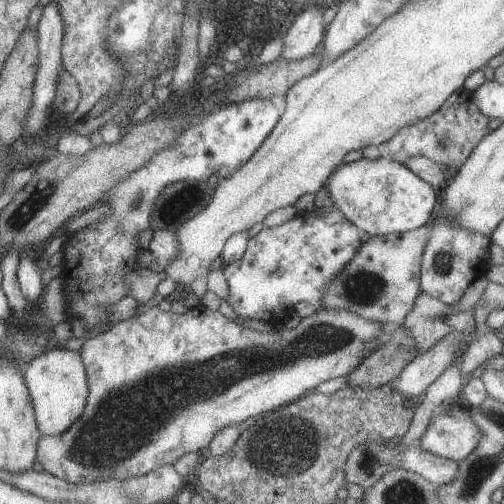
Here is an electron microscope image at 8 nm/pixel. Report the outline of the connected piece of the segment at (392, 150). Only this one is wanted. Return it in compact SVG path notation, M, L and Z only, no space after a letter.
M464 87L457 88L453 93L449 94L445 102L433 114L427 115L427 118L423 118L423 120L417 120L415 124L403 126L393 138L386 141L385 148L389 151L391 160L401 164L409 156L421 156L427 157L431 162L436 162L440 165L445 164L449 168L457 168L465 162L473 147L490 131L487 128L487 124L489 124L489 119L481 114L480 110L475 106L475 102L473 102L473 91Z

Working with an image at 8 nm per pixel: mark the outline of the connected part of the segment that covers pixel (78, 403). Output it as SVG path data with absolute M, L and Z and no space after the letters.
M63 346L50 348L38 356L25 369L25 382L29 386L35 405L36 417L43 436L65 434L81 418L88 396L87 374L80 350L67 350Z

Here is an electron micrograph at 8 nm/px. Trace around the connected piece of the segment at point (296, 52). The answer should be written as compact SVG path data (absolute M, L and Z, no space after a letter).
M310 2L307 8L297 12L283 38L280 58L285 62L299 60L318 51L325 34L326 23L323 22L323 9L327 6Z

